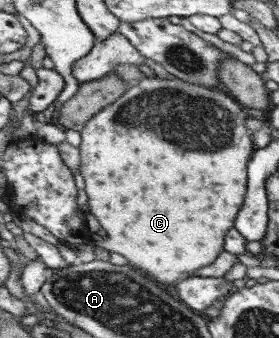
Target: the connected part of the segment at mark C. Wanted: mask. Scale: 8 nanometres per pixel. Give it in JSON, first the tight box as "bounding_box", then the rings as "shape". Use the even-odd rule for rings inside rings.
{"bounding_box":[78,76,255,285],"shape":[[[157,76],[143,78],[129,88],[115,103],[108,105],[101,113],[97,113],[86,124],[83,131],[83,143],[81,142],[78,146],[82,157],[81,175],[85,179],[90,212],[98,221],[101,221],[103,229],[107,231],[107,239],[97,238],[95,244],[109,252],[117,251],[125,255],[131,261],[131,265],[139,267],[141,271],[147,271],[151,277],[161,281],[159,285],[165,285],[165,283],[177,285],[179,281],[189,277],[191,271],[209,265],[223,251],[223,237],[227,229],[233,225],[235,213],[243,203],[246,192],[246,165],[255,149],[251,132],[244,125],[246,119],[244,108],[224,91],[190,84],[177,77],[161,79]]]}

